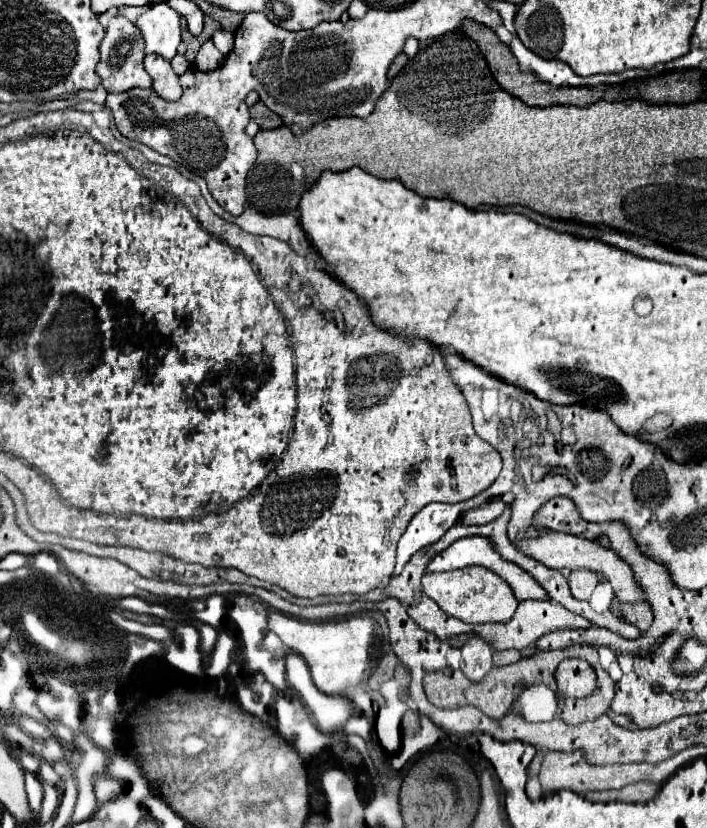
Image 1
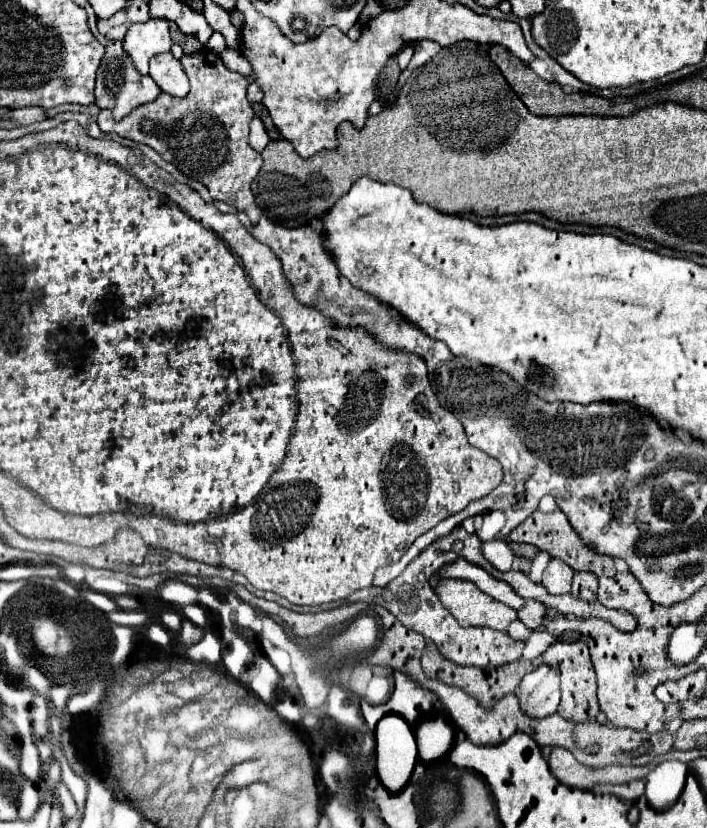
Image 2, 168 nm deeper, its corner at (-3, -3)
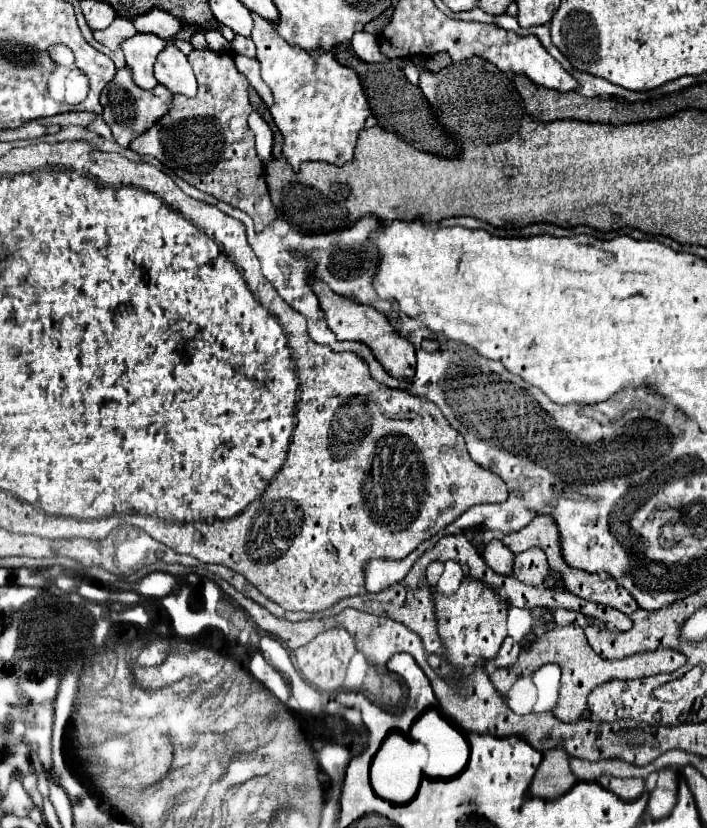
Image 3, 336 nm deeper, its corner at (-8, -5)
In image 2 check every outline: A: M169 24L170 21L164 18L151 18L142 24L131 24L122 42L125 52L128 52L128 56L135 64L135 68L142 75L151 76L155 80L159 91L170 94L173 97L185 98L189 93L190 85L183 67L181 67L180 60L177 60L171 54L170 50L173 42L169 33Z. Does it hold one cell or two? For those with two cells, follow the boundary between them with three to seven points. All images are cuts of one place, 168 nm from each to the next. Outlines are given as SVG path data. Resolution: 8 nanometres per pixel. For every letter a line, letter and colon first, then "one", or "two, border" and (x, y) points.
A: two, border (169, 51), (155, 55), (148, 62), (148, 74)

